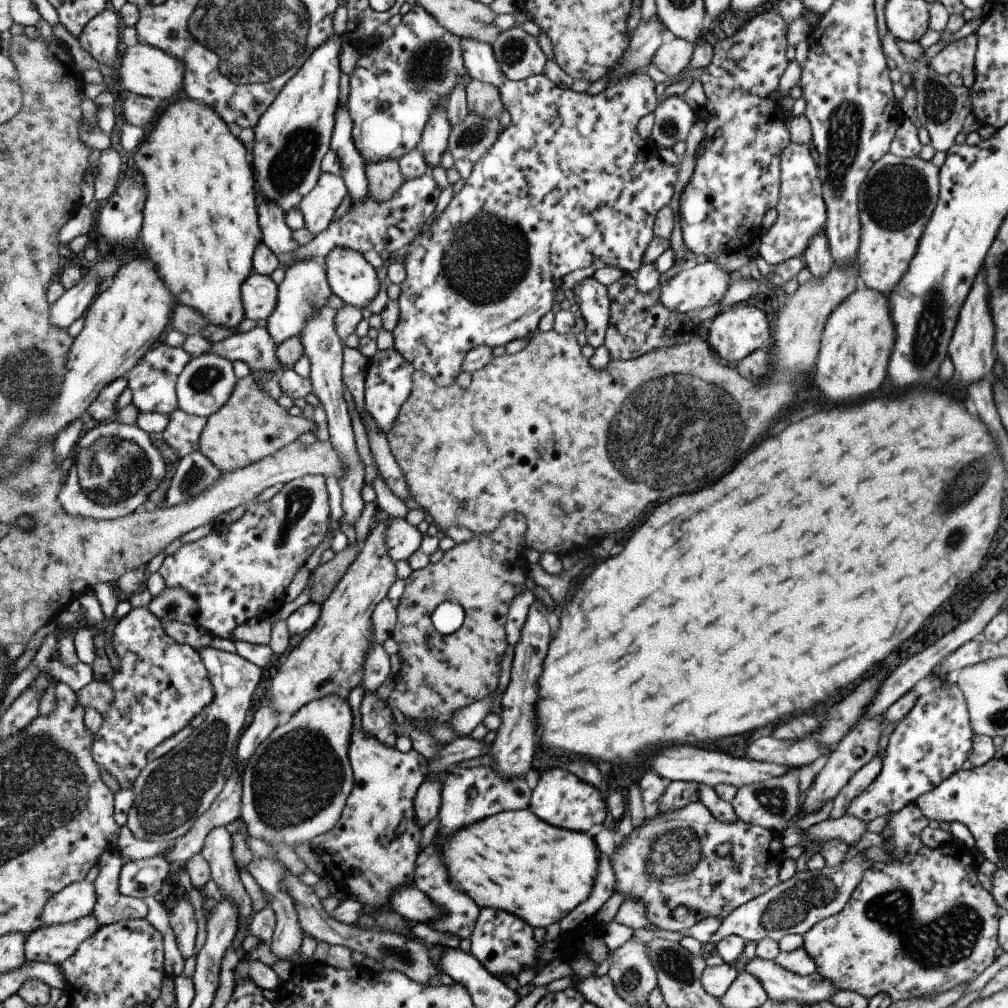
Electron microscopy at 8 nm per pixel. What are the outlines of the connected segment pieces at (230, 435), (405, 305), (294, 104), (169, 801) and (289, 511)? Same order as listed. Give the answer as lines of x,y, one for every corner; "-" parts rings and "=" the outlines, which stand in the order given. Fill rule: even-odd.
250,372
238,380
230,402
208,417
208,423
200,438
200,450
223,474
230,473
277,454
283,447
295,442
301,434
315,430
314,421
291,416
277,399
258,383
253,372
=
641,69
639,71
635,71
634,73
623,75
611,86
608,86
607,90
603,90
603,92
599,93
598,95
589,95
585,92
578,93
575,92
575,90
561,88
561,86
557,86
557,84
551,82
551,80
549,80
549,78
547,78
545,75
535,75
522,81
507,80
507,82
502,86
500,90
502,103
504,104
504,108
511,116
510,125
500,134
500,139
493,145
493,148
481,160
479,160
479,162
473,164
474,166
472,173
466,180
463,188
451,199
449,206
443,213
440,214
440,217
438,219
428,221
425,230
423,230
420,236
414,240
411,246
409,246
407,256
403,261
406,271
408,272
408,277
401,285
402,293
400,299
398,300
401,309
400,321
393,332
393,348
397,349
401,353
401,356
404,356
411,364
414,364
417,371
427,372
427,374
434,377
434,380
443,387
454,385
455,382
457,382
457,378
459,378
459,374
461,374
462,366
464,360
466,359
467,353
470,350
473,350
473,348
477,348
479,345
487,345
491,348
497,348
497,346
506,346
517,339
527,339
531,341
533,336
535,336
537,333
537,328
539,328
541,318
543,318
547,312
551,312
551,308
553,308
553,304
555,304
555,294
557,294
557,288
563,286
564,276
567,276
570,272
576,271
577,269
589,268
591,266
596,268
596,270
599,270
607,265
610,267
620,268
623,272
629,274
636,274
638,272
639,267
642,266
642,258
645,249
647,248
649,242
651,242
651,239
654,237
653,233
651,232
651,228
653,226
655,213
662,206
666,206
668,204
671,195
673,194
673,184
675,184
678,169
677,167
674,168
663,166
663,162
661,162
661,158
659,158
659,154
657,154
655,142
653,142
649,137
647,137
647,140
641,139
639,137
639,130
637,130
637,126
639,126
639,118
641,118
641,116
645,116
645,114
652,113
658,104
657,98
655,97
655,92
653,91
655,85
656,83
651,81
651,78
647,75
647,73
=
335,35
311,55
254,129
257,139
251,153
257,193
277,203
286,214
300,207
302,200
318,186
323,159
332,149
341,96
342,38
343,35
=
213,645
197,649
215,687
215,700
207,708
205,720
197,730
194,730
179,746
176,746
168,755
155,759
143,769
135,781
134,789
137,793
135,806
130,810
127,826
133,834
141,840
161,841
171,847
172,843
185,836
200,816
203,816
217,797
223,792
228,777
232,775
238,760
238,746
241,730
247,722
247,712
253,702
255,686
263,679
263,670
254,662
243,658
239,653
231,654
219,650
=
307,475
281,487
266,503
247,504
245,514
230,524
226,535
210,532
197,541
185,543
179,550
166,556
158,571
167,587
183,587
197,599
200,610
198,624
215,637
233,640
238,625
253,619
269,620
285,604
287,588
297,572
327,538
331,524
327,476

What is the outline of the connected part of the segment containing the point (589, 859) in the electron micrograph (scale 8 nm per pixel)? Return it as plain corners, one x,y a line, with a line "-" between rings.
531,809
505,811
474,822
449,837
441,846
448,878
458,891
475,899
482,909
497,909
523,917
533,928
560,923
594,891
600,856
594,837
549,824

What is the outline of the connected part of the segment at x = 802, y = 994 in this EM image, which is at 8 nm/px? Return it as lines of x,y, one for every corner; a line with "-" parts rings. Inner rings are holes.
755,955
745,966
744,971
754,976
763,987
769,999
778,1003
797,1001
811,1005
828,998
836,990
817,971
805,977
800,977
784,970
774,961
765,960

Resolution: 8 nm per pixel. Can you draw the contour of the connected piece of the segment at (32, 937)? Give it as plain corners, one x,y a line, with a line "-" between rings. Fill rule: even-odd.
95,915
80,918
70,923
58,925
43,925
35,932
27,936
26,940
26,960
39,962
52,962
62,965
70,956
78,951
84,940
93,936
100,929
100,924

